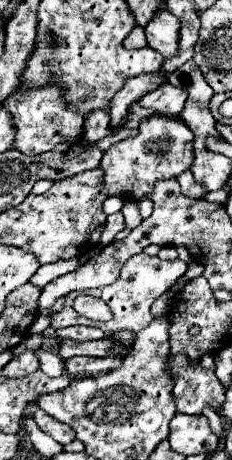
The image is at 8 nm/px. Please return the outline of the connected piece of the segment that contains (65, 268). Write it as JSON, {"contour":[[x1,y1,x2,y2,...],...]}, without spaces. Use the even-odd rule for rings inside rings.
{"contour":[[79,258,59,260,59,262,55,262,55,264,43,264,43,266,35,272,35,276,31,278,31,284,37,286,37,288,43,288,43,286,47,286,51,280,55,280,57,276,63,276,63,274,67,274,67,272,73,272,79,264,81,264]]}

